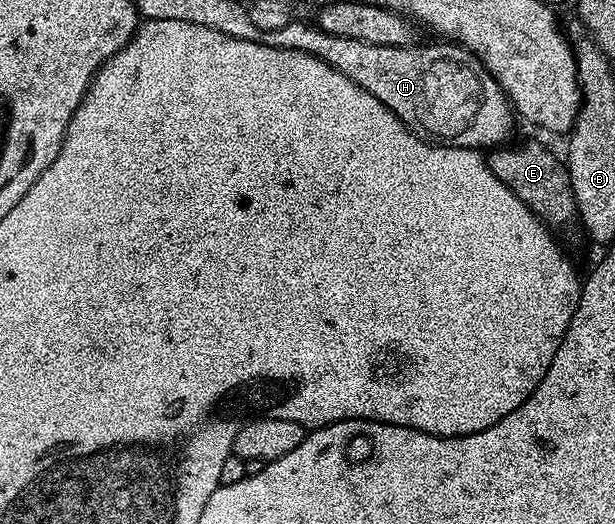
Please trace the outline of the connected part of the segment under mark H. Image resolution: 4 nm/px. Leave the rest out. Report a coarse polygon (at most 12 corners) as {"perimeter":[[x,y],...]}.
{"perimeter":[[306,29],[264,47],[327,61],[431,142],[490,151],[516,114],[457,43],[376,47]]}

